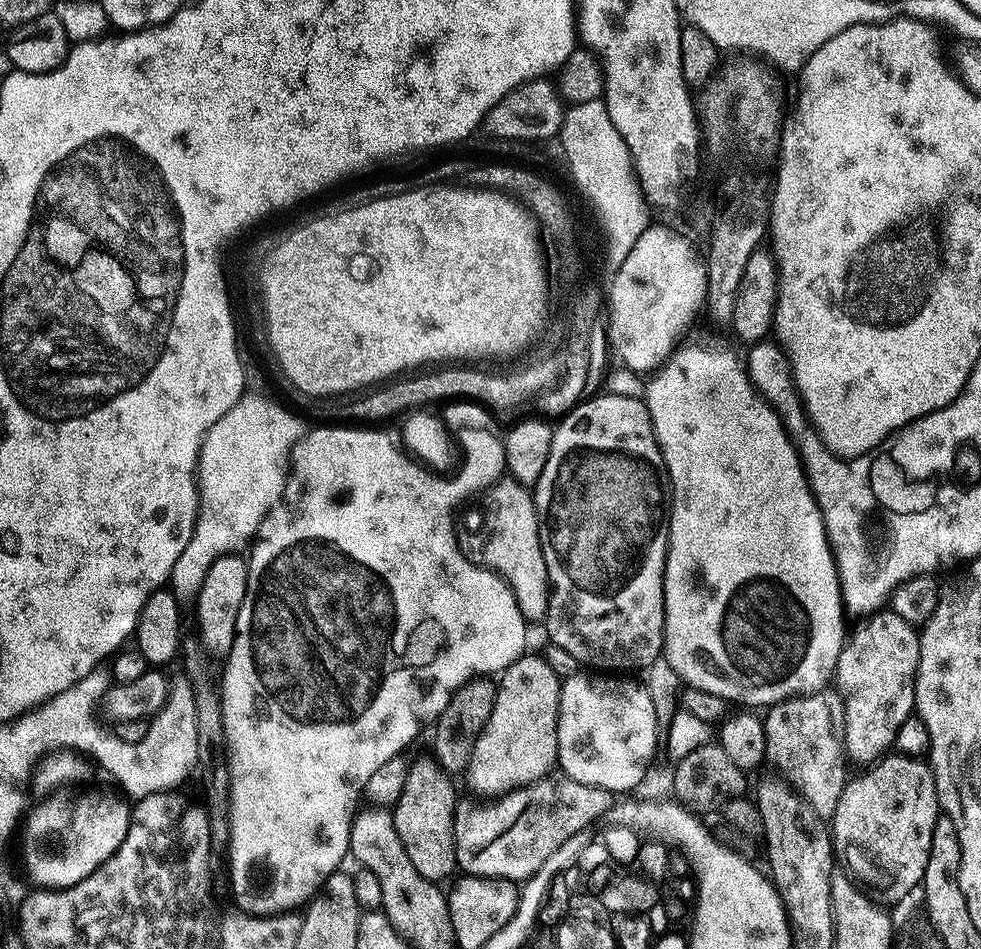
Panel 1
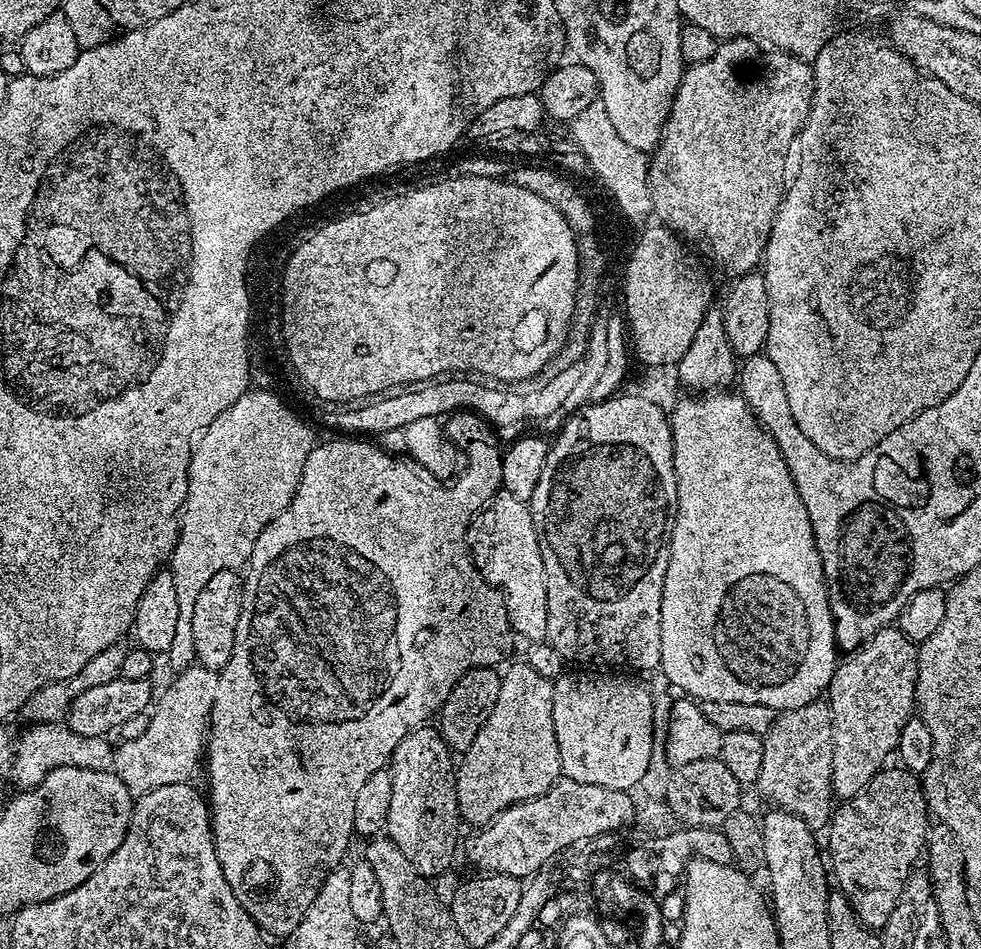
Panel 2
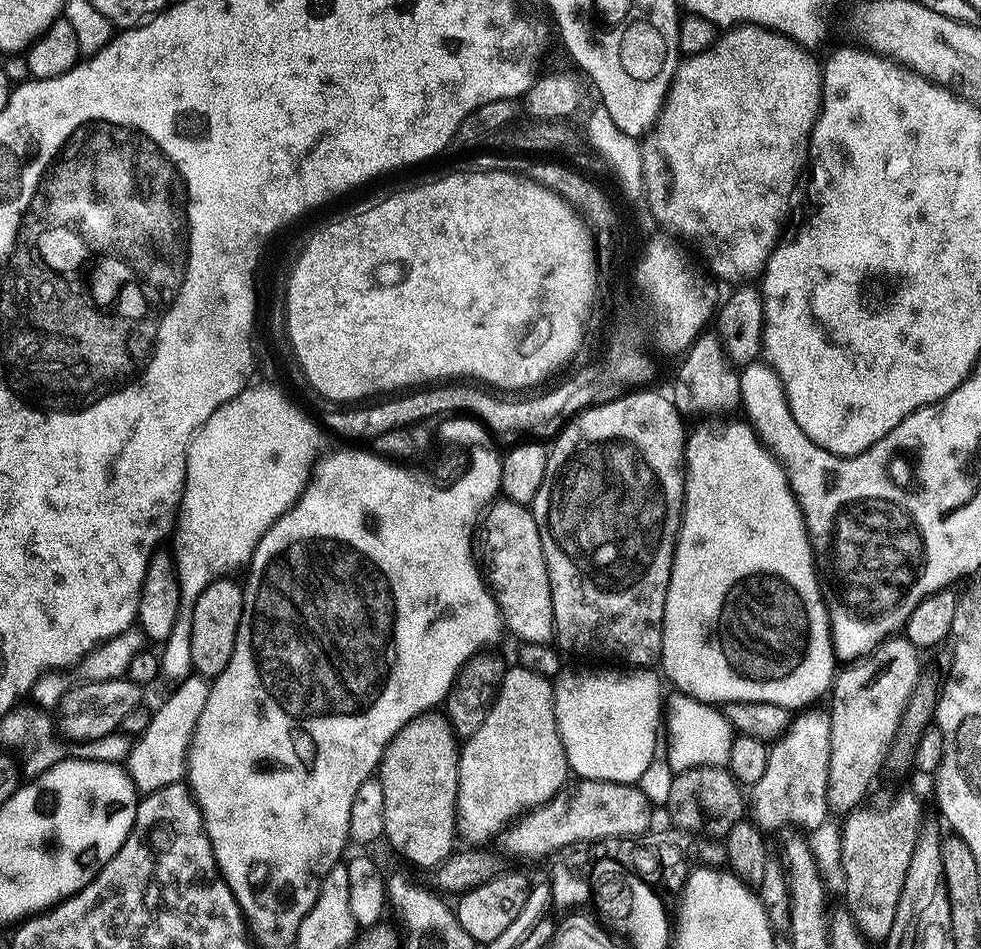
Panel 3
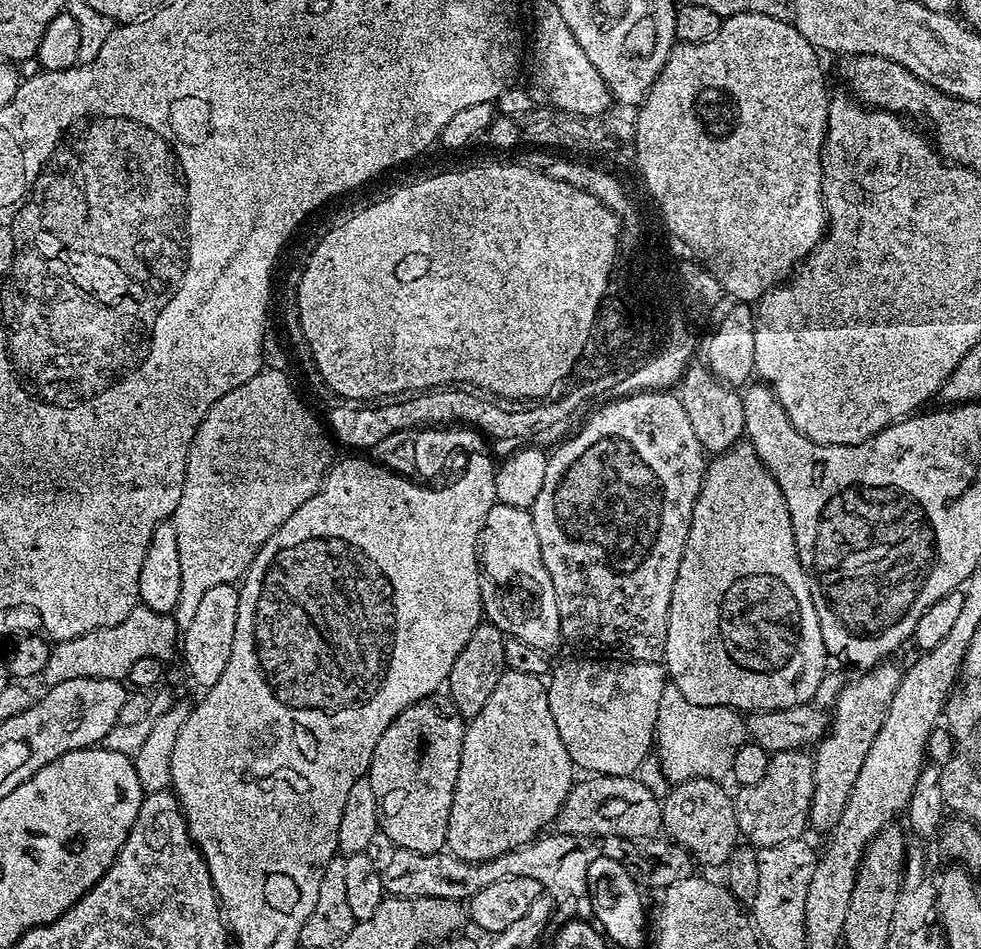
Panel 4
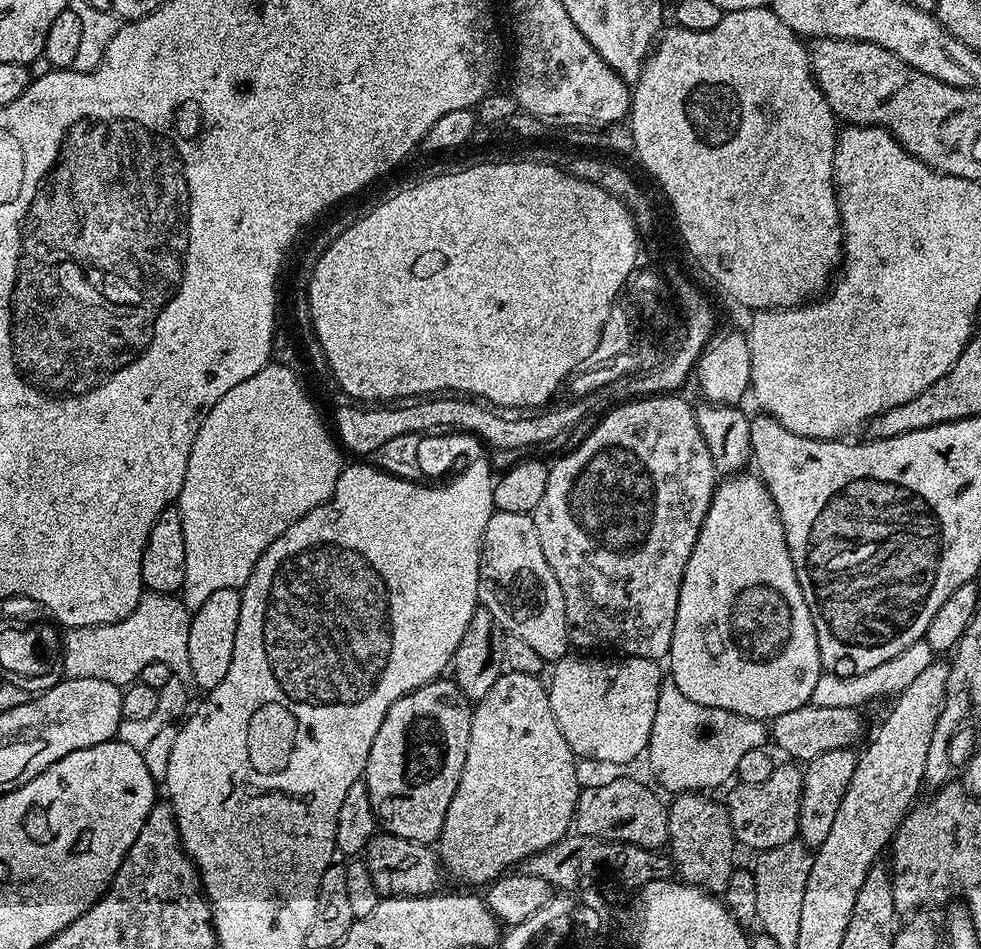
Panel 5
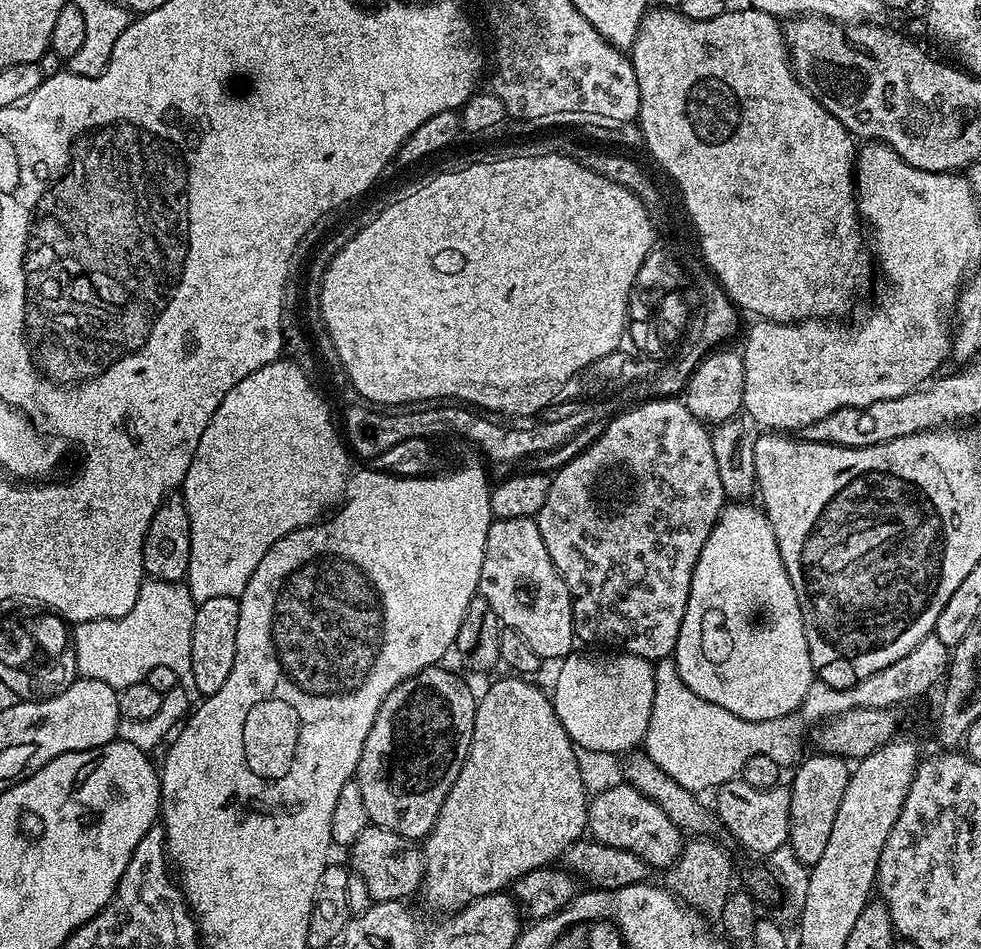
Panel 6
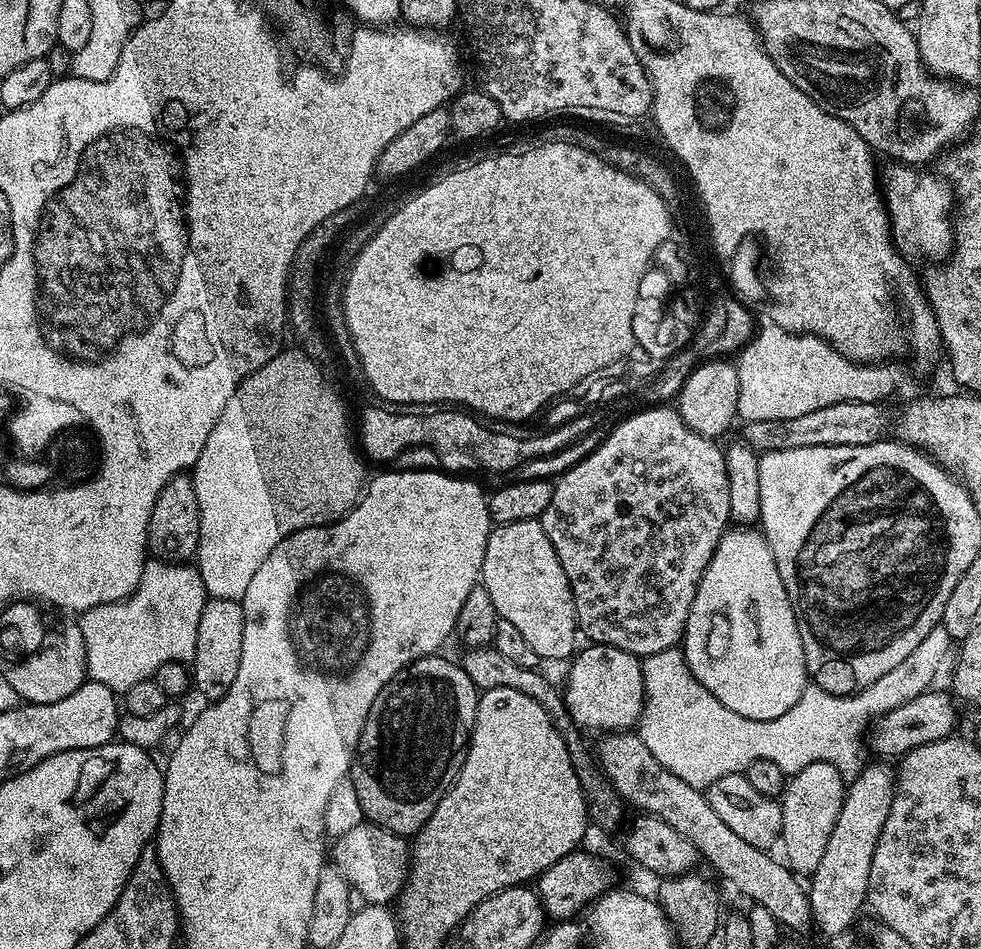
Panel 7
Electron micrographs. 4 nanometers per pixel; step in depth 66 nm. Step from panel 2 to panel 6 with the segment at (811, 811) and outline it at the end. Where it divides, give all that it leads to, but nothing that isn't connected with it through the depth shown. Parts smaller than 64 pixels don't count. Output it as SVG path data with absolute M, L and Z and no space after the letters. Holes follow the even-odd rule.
M739 778L727 780L715 789L716 808L722 828L725 828L738 843L752 852L757 852L761 858L767 858L772 852L787 845L790 830L790 796L787 787L755 788Z

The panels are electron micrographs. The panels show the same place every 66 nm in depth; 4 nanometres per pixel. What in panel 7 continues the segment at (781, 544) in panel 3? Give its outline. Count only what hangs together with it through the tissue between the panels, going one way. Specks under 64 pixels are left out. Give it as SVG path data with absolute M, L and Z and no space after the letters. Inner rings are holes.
M752 526L729 527L718 542L704 573L742 574L742 584L698 582L682 641L682 651L694 678L698 678L698 682L702 682L702 686L710 690L718 702L722 702L722 706L734 710L734 714L755 720L769 720L778 718L778 714L786 714L786 710L802 698L802 690L808 687L810 677L794 608L778 574L774 554L770 554L770 546L764 541L763 531Z

